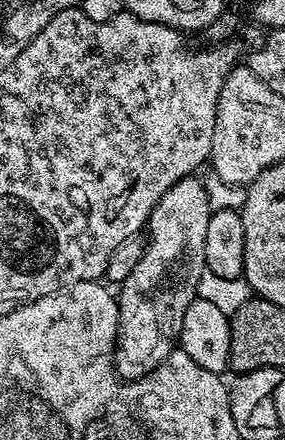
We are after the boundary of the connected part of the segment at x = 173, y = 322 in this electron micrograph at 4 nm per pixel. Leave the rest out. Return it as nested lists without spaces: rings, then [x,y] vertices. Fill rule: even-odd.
[[[195,175],[187,176],[170,186],[166,194],[162,194],[148,216],[142,258],[138,266],[134,266],[130,278],[119,285],[120,325],[116,331],[116,373],[125,382],[148,376],[168,359],[174,350],[182,318],[189,306],[198,299],[199,292],[196,291],[200,288],[200,279],[206,276],[206,228],[210,226],[214,205],[208,201],[208,192],[204,189],[203,182],[196,179]]]

